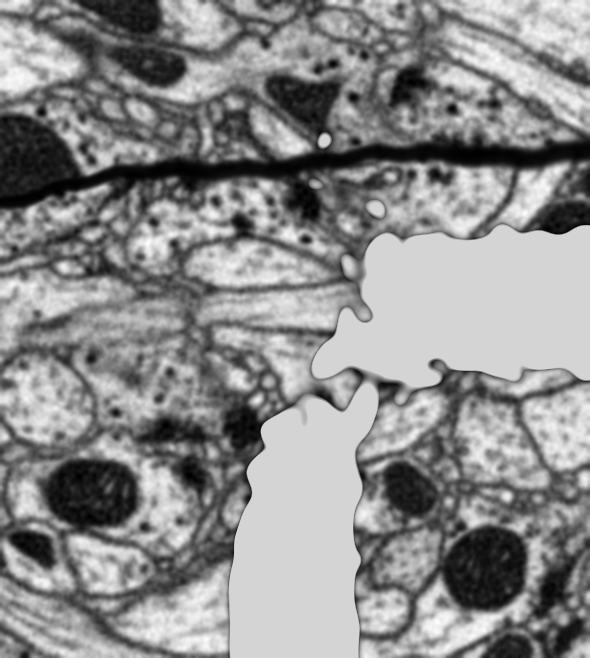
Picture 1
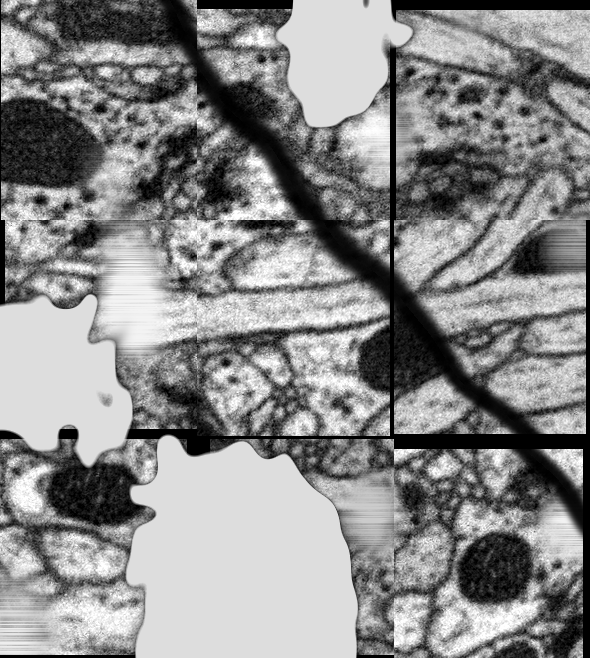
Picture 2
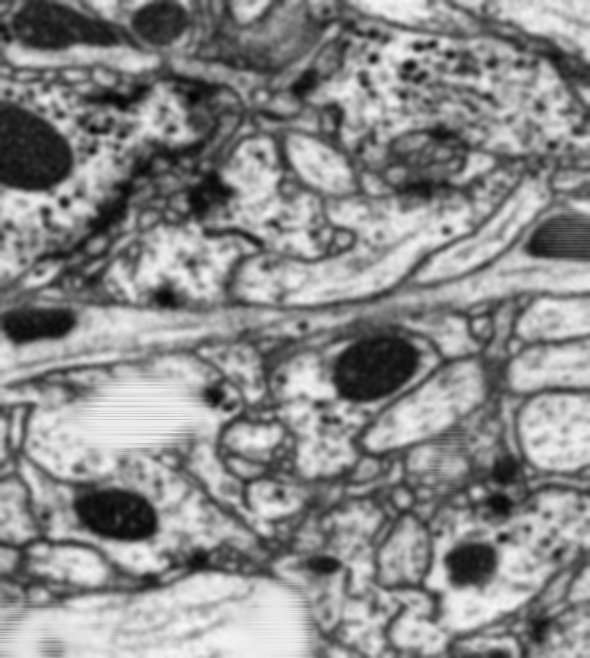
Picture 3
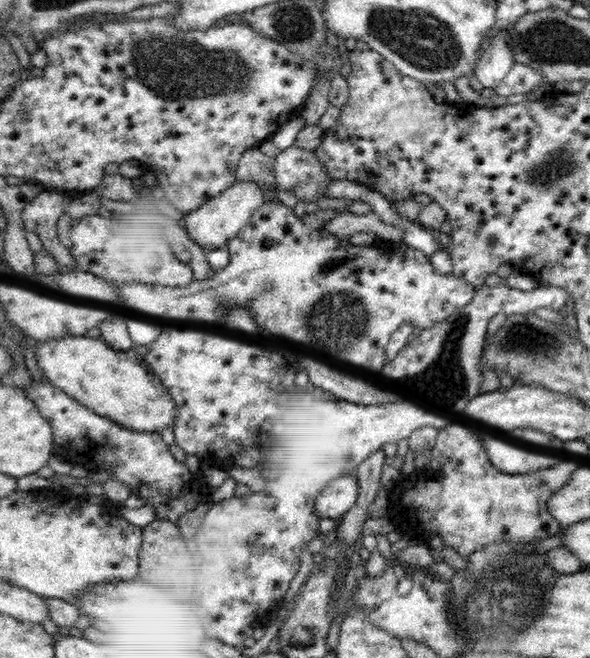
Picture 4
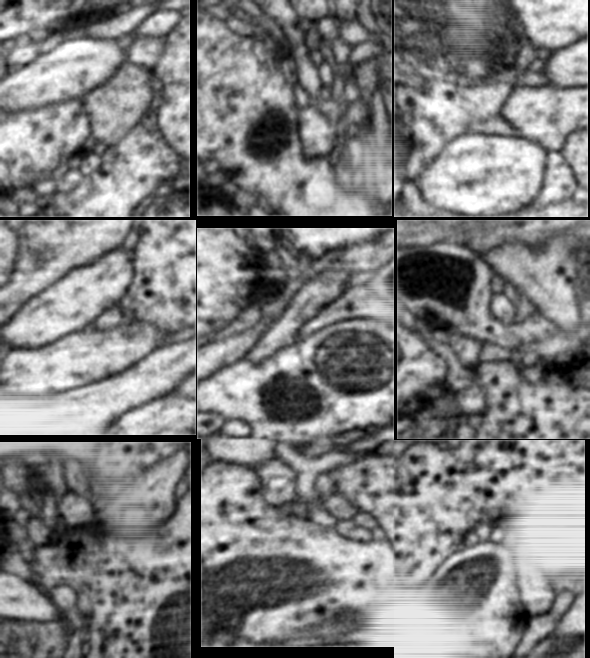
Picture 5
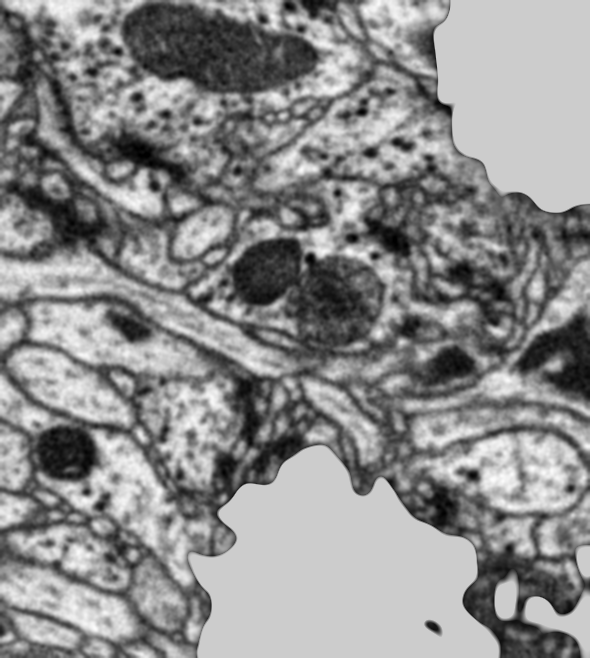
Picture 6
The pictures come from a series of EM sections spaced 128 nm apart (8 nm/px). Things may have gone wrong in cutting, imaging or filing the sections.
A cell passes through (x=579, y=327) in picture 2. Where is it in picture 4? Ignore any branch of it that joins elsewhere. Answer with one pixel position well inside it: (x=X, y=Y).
(x=47, y=306)

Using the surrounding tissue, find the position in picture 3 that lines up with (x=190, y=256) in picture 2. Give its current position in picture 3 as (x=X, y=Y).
(x=158, y=270)

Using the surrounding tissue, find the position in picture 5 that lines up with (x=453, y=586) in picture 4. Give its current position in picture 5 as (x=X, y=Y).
(x=398, y=21)

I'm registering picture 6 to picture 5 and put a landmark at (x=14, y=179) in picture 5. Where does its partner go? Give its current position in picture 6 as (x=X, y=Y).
(x=53, y=524)

